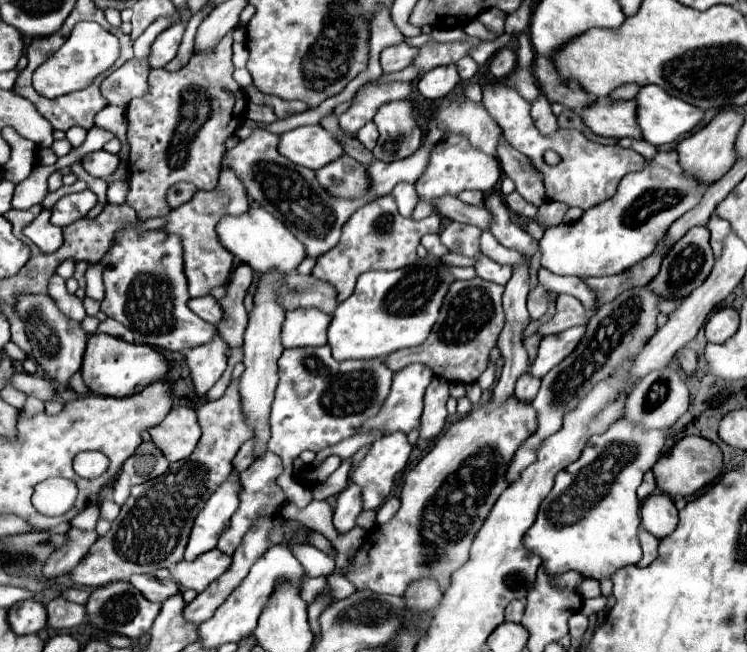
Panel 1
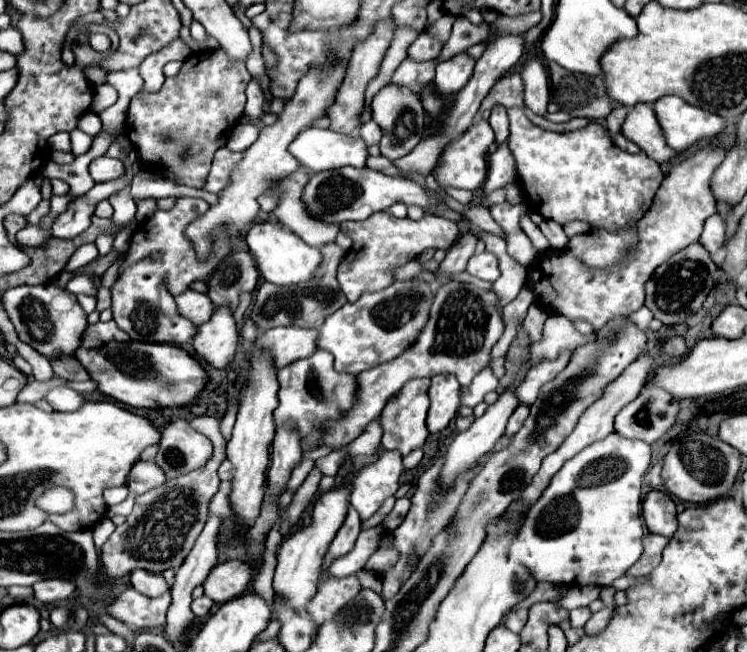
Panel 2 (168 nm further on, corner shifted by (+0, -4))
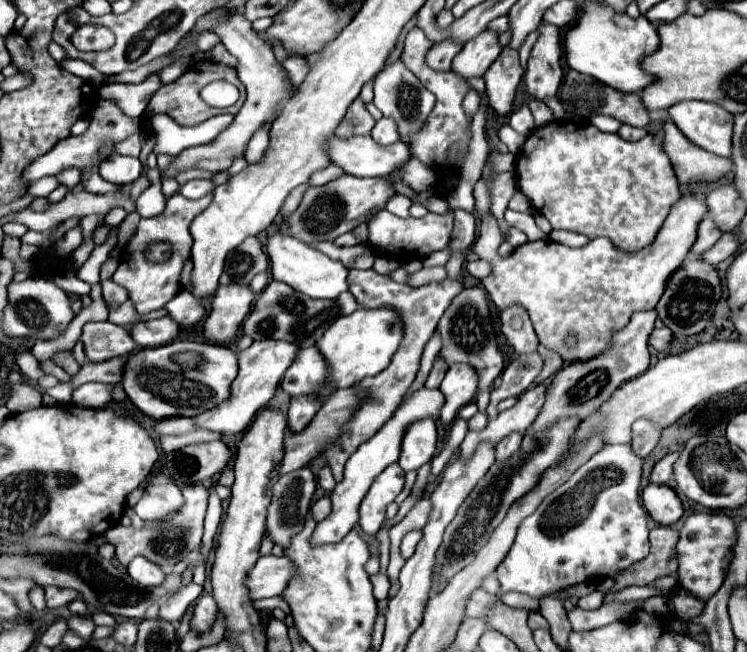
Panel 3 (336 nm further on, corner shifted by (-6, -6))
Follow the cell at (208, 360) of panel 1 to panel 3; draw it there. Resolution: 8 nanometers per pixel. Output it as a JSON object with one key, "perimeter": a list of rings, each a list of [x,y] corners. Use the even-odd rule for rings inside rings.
{"perimeter":[[[243,285],[219,287],[211,303],[211,313],[203,325],[205,339],[219,345],[233,343],[243,319],[251,311],[253,299],[255,297],[249,291],[249,287]]]}

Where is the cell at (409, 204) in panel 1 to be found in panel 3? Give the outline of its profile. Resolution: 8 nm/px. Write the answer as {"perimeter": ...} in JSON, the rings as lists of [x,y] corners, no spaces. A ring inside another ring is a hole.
{"perimeter":[[[395,195],[395,197],[385,205],[385,209],[391,211],[393,215],[397,215],[397,217],[409,217],[409,207],[411,207],[411,205],[413,205],[411,199],[407,199],[405,195]]]}

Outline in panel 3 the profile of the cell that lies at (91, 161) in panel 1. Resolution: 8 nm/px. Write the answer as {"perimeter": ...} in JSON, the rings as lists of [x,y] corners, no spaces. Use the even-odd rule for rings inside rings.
{"perimeter":[[[113,153],[111,157],[107,157],[107,161],[99,163],[99,175],[109,183],[129,185],[141,175],[141,163],[135,157],[123,157]]]}

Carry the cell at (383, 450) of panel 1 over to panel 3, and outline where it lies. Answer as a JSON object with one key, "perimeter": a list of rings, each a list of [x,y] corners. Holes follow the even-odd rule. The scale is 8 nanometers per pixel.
{"perimeter":[[[397,463],[389,465],[381,475],[375,477],[359,509],[361,513],[359,525],[365,533],[375,535],[381,529],[385,521],[385,509],[401,493],[403,485],[405,485],[405,473],[403,469],[399,469]]]}

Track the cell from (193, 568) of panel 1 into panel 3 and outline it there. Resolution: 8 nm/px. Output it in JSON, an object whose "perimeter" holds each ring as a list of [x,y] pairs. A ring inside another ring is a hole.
{"perimeter":[[[261,555],[253,565],[253,569],[247,573],[245,587],[251,599],[277,597],[287,587],[291,575],[293,575],[293,567],[285,555],[283,557]]]}

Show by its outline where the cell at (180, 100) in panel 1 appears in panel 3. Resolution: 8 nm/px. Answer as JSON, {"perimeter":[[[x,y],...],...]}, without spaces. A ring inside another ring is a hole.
{"perimeter":[[[203,59],[203,61],[197,61],[189,71],[185,71],[177,81],[163,85],[163,87],[151,97],[151,101],[149,101],[149,105],[147,105],[147,111],[145,111],[143,127],[149,129],[149,127],[151,127],[151,117],[157,115],[157,113],[169,115],[169,117],[175,119],[179,125],[197,125],[197,123],[209,119],[209,117],[213,117],[213,115],[221,115],[221,113],[231,113],[231,115],[235,115],[235,113],[241,109],[243,101],[245,101],[245,89],[243,89],[243,83],[235,77],[235,69],[233,69],[231,65],[225,65],[225,63],[217,63],[217,61],[211,61],[211,59]],[[217,79],[225,79],[225,81],[233,83],[233,85],[239,89],[239,99],[237,99],[235,105],[225,107],[225,109],[215,109],[215,107],[205,105],[205,101],[199,97],[199,91],[201,91],[207,83],[217,81]]]}

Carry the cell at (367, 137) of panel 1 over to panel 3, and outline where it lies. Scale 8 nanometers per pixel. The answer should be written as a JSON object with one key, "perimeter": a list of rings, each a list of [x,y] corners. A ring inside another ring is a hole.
{"perimeter":[[[379,119],[375,123],[375,127],[371,129],[371,137],[381,143],[381,145],[391,145],[397,141],[397,129],[395,129],[395,121],[389,121],[389,119]]]}

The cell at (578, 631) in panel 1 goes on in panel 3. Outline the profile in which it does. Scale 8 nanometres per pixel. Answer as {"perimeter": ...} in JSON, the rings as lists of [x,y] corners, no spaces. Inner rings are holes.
{"perimeter":[[[593,591],[593,593],[585,595],[585,597],[581,597],[579,603],[577,603],[577,607],[579,609],[599,609],[603,605],[603,597],[605,595],[601,591]]]}

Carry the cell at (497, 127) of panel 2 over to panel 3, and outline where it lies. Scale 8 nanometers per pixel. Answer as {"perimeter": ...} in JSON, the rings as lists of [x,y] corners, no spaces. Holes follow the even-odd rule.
{"perimeter":[[[505,47],[483,77],[487,83],[489,107],[493,107],[497,115],[507,117],[513,111],[521,77],[523,69],[519,65],[519,53]]]}

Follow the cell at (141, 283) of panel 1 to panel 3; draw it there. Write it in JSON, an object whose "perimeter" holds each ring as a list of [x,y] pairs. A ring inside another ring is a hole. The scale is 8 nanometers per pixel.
{"perimeter":[[[169,317],[139,321],[131,327],[131,337],[139,347],[159,347],[171,343],[181,333],[181,327]]]}

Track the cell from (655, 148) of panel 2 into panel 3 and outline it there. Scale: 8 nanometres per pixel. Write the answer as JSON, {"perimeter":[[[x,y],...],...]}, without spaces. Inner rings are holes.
{"perimeter":[[[667,119],[663,125],[663,149],[671,159],[675,175],[681,185],[697,181],[717,181],[731,171],[731,159],[717,157],[691,145],[683,133]]]}

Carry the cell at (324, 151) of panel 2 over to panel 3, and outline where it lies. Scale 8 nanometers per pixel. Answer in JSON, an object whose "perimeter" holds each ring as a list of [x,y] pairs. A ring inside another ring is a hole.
{"perimeter":[[[331,135],[325,145],[331,163],[353,177],[387,177],[411,157],[405,143],[383,147],[369,135],[349,139]]]}

